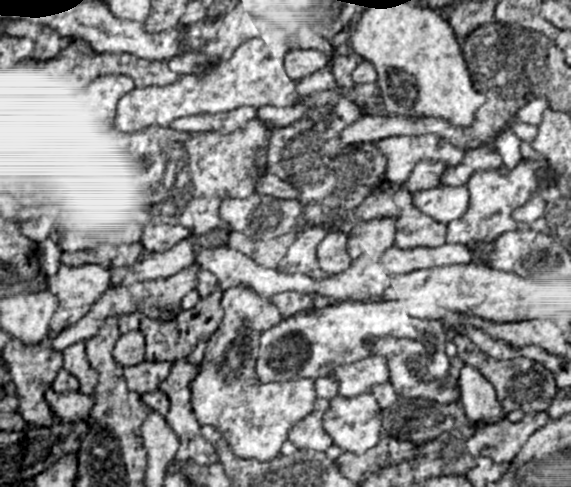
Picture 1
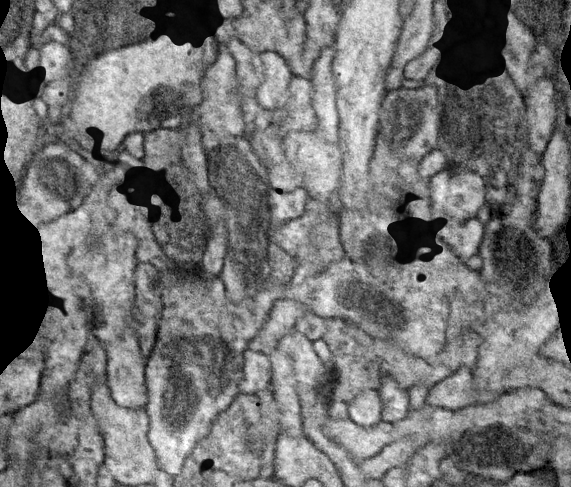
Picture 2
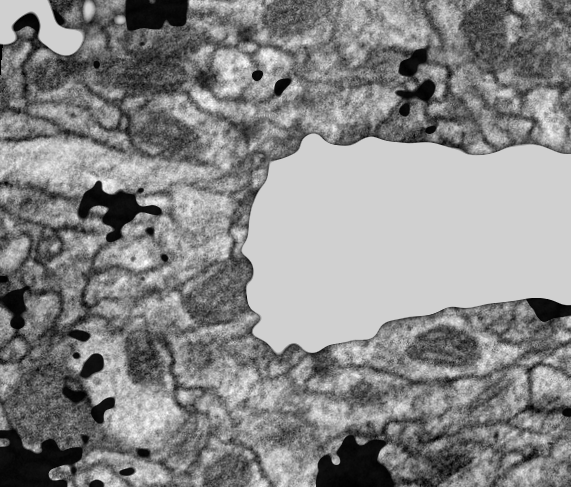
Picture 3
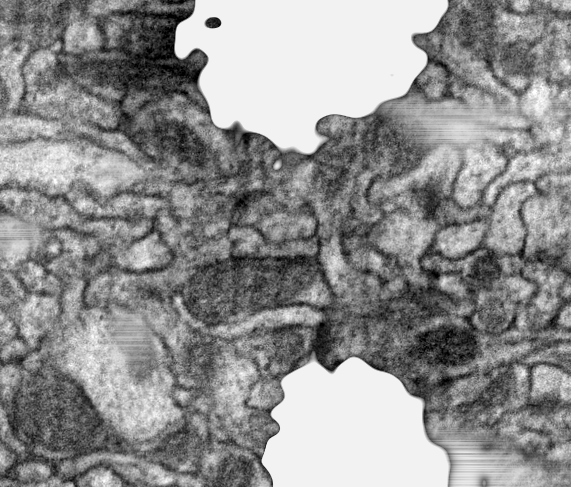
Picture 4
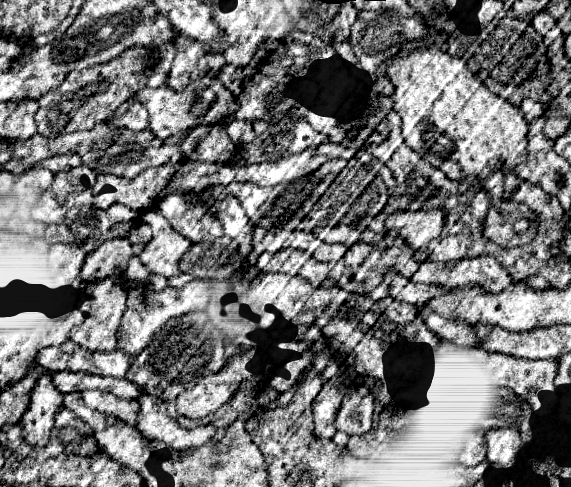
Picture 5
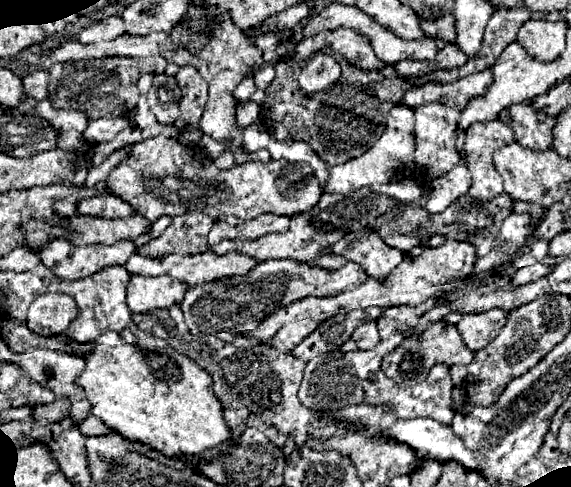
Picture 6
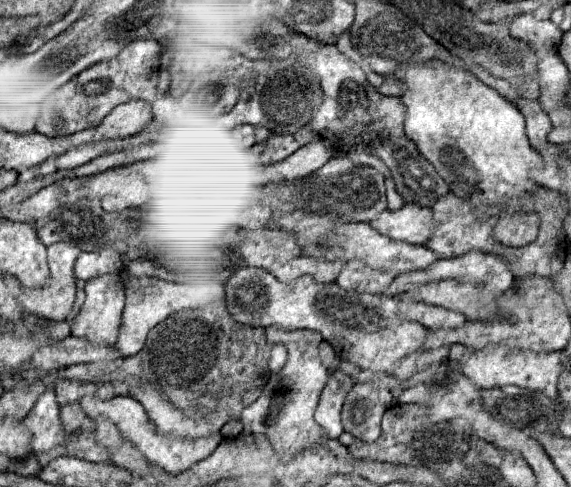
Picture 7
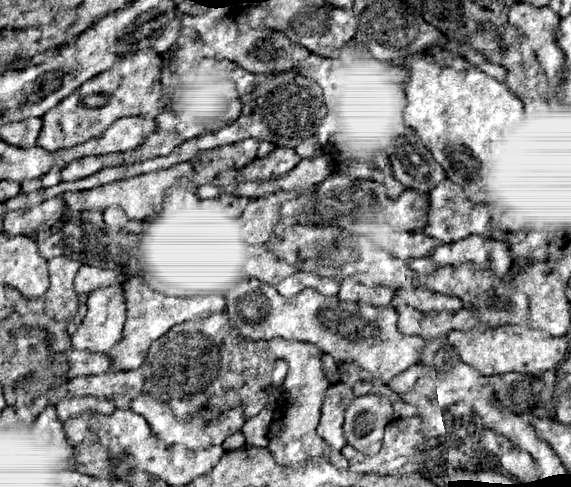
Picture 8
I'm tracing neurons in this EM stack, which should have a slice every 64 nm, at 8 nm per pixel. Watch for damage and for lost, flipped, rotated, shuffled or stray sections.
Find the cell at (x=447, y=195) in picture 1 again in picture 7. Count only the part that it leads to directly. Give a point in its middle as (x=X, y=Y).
(x=413, y=224)

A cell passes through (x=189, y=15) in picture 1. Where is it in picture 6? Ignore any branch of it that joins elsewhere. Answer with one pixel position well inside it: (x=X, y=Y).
(x=424, y=476)

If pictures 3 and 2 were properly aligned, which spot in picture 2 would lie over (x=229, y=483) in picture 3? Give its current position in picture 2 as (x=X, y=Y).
(x=47, y=182)

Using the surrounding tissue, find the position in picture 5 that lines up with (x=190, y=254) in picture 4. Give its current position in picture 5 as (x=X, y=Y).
(x=380, y=228)

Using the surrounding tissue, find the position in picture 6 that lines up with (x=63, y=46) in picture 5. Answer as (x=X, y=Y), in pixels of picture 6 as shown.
(x=561, y=384)

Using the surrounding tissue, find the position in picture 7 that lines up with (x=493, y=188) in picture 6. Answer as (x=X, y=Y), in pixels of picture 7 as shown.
(x=56, y=252)

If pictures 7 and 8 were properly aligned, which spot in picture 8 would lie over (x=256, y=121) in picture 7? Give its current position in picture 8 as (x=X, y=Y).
(x=258, y=134)

